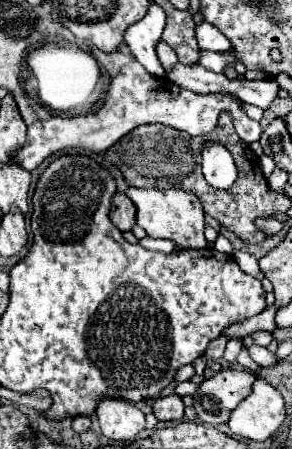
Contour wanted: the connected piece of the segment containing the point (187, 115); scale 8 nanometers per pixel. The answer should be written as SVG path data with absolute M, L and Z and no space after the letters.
M132 60L112 80L112 86L108 88L108 98L104 100L102 108L98 108L94 114L70 116L70 118L52 116L48 122L38 120L38 122L30 124L26 144L16 154L16 162L24 170L34 170L46 156L50 156L62 148L80 146L80 148L88 148L92 152L106 152L112 144L116 144L122 136L126 136L136 126L154 124L154 122L184 130L190 136L204 136L216 128L216 120L222 110L230 110L236 132L246 144L260 140L260 134L262 134L260 124L256 120L250 120L240 110L240 102L236 98L226 96L226 94L208 94L208 96L194 94L186 88L178 88L178 86L170 84L170 80L166 80L166 78L152 78L142 68L142 64Z

